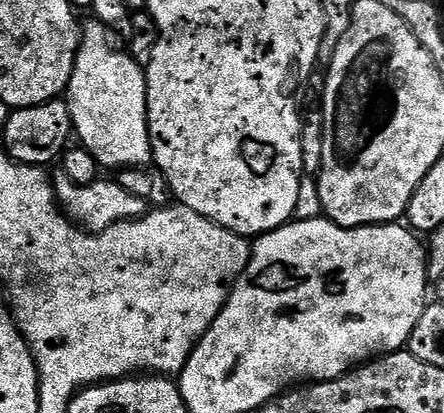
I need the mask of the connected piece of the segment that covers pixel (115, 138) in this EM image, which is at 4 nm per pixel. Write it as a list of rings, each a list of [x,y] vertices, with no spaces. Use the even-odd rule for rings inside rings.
[[[89,20],[80,32],[81,46],[67,91],[76,141],[101,167],[110,166],[113,172],[148,167],[153,149],[149,143],[145,66],[132,53],[116,50],[114,35],[101,22]]]

